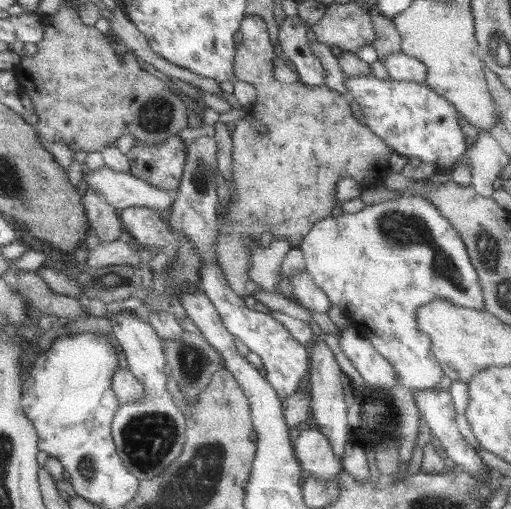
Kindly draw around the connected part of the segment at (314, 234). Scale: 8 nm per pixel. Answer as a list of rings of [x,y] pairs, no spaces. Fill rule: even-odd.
[[[399,198],[395,200],[386,200],[384,202],[377,201],[375,204],[364,206],[360,211],[355,211],[350,214],[340,214],[339,216],[329,216],[326,219],[318,221],[314,224],[311,232],[304,238],[304,241],[299,246],[303,250],[305,260],[307,261],[307,267],[309,275],[312,277],[314,283],[320,287],[330,299],[331,303],[340,309],[342,313],[348,318],[351,324],[351,330],[356,333],[360,333],[360,336],[364,337],[368,341],[369,345],[376,351],[380,357],[388,361],[389,366],[392,366],[395,373],[395,385],[387,392],[388,397],[392,403],[392,406],[396,409],[397,425],[396,431],[399,437],[398,442],[398,459],[400,463],[408,461],[407,472],[416,473],[416,467],[418,467],[418,461],[414,459],[414,439],[418,435],[418,413],[415,403],[413,402],[411,391],[412,390],[432,390],[434,385],[437,385],[440,378],[443,377],[441,367],[436,363],[435,358],[432,356],[430,350],[430,338],[422,332],[418,332],[416,327],[416,312],[418,309],[430,301],[442,300],[452,303],[458,307],[465,309],[474,309],[478,311],[484,311],[484,303],[482,301],[482,293],[480,293],[480,285],[478,285],[477,275],[470,264],[469,257],[467,256],[463,241],[458,235],[458,232],[448,223],[447,219],[444,219],[440,212],[428,201],[417,198]]]

